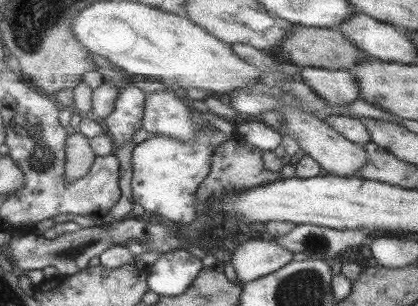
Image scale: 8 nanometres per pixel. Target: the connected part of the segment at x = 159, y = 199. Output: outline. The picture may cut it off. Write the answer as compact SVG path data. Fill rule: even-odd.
M204 127L204 131L196 131L194 141L180 141L166 135L154 135L138 142L131 157L133 201L142 205L147 215L162 215L166 221L177 224L191 223L198 217L196 192L210 173L214 148L232 139L231 137L232 133L224 133L214 127Z

